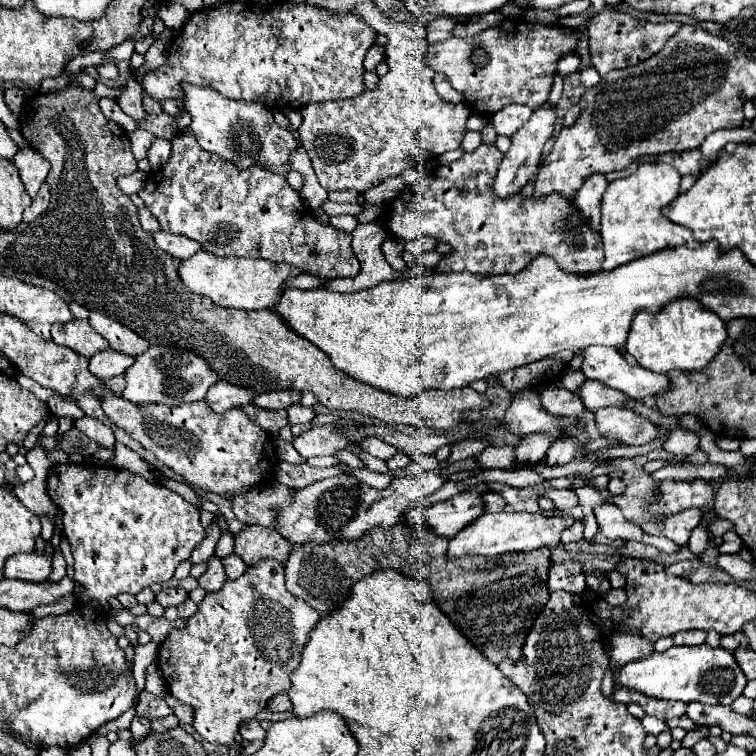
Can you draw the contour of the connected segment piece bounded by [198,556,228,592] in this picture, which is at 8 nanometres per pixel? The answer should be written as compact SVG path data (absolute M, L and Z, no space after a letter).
M212 556L212 558L208 560L208 570L206 570L206 574L198 578L200 586L202 586L206 592L216 592L216 590L220 590L220 586L224 586L226 580L228 580L228 578L226 578L226 574L224 574L224 568L222 568L222 564L220 564L220 558L216 558L216 556Z

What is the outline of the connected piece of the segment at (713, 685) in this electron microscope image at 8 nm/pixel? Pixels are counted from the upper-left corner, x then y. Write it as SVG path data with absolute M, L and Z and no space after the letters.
M672 646L666 652L650 652L644 658L624 664L614 674L614 684L638 690L658 700L682 700L686 704L732 704L744 690L746 678L738 668L732 652L724 648L702 646Z

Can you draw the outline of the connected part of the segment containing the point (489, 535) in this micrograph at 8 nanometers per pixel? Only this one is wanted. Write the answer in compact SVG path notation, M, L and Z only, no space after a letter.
M484 512L476 522L464 526L448 544L448 558L458 558L464 554L480 554L480 556L500 556L506 552L530 552L542 546L554 548L560 544L560 534L566 528L566 518L552 518L542 514L526 514L526 512Z

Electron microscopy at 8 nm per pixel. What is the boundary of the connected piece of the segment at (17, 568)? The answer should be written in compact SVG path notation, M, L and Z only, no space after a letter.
M48 544L48 554L36 556L30 554L14 554L4 564L4 578L16 578L24 582L44 582L52 572L52 546Z

